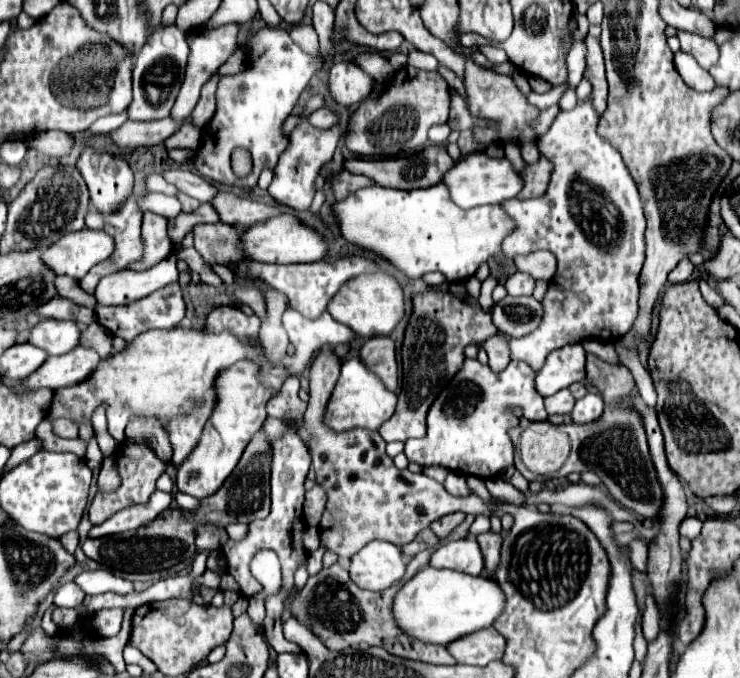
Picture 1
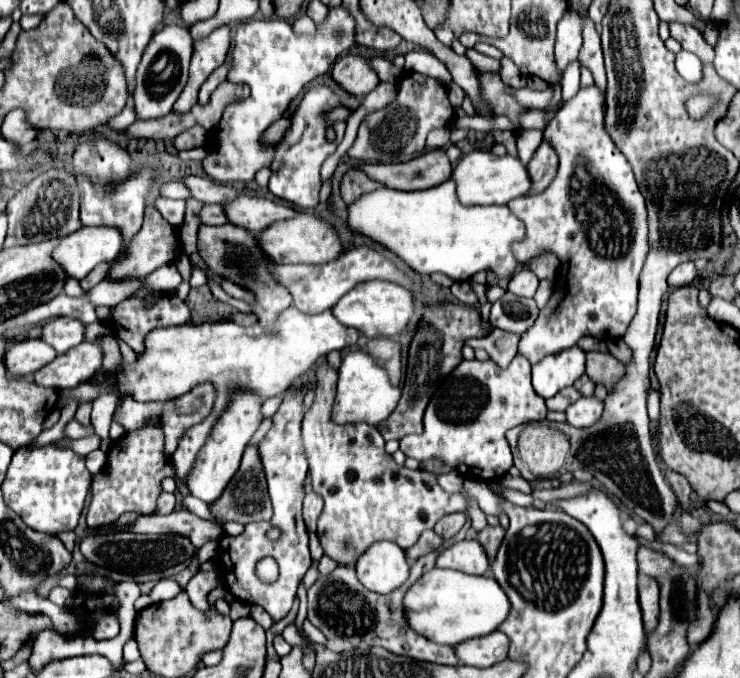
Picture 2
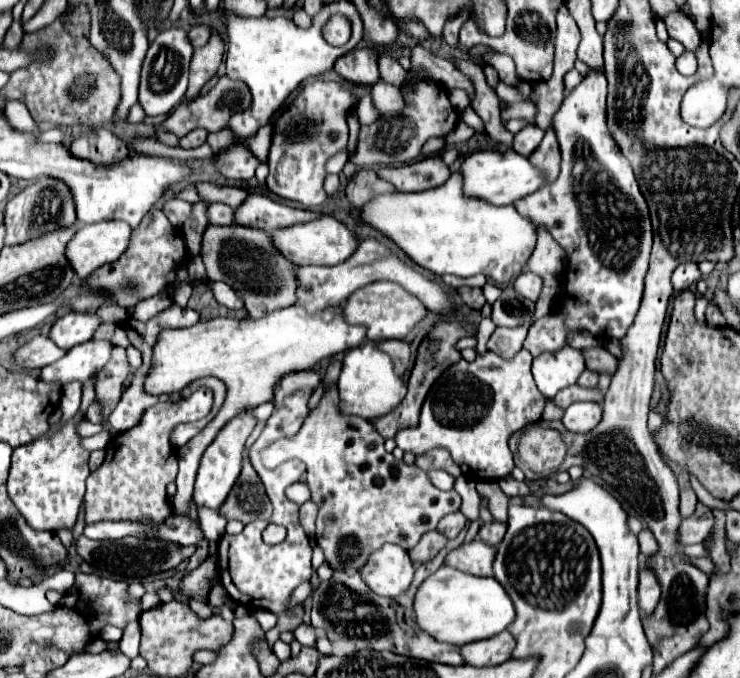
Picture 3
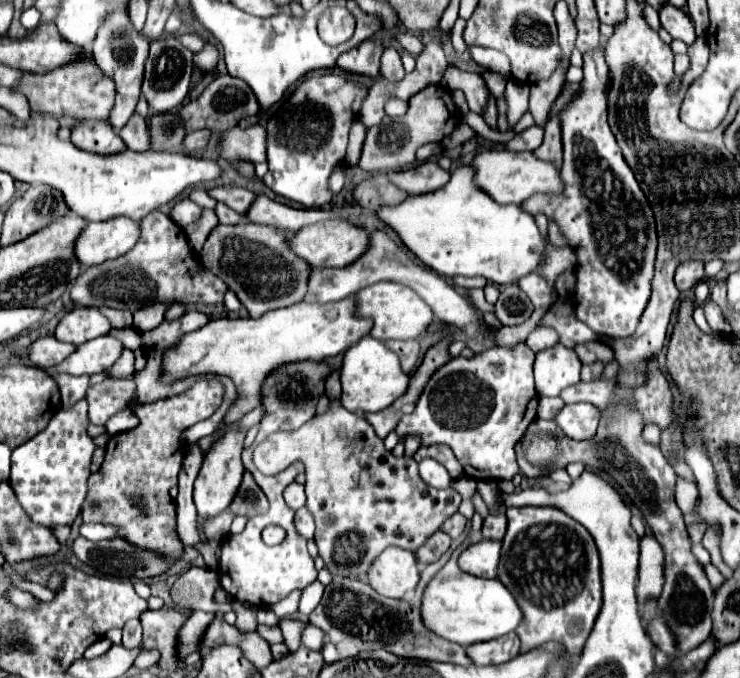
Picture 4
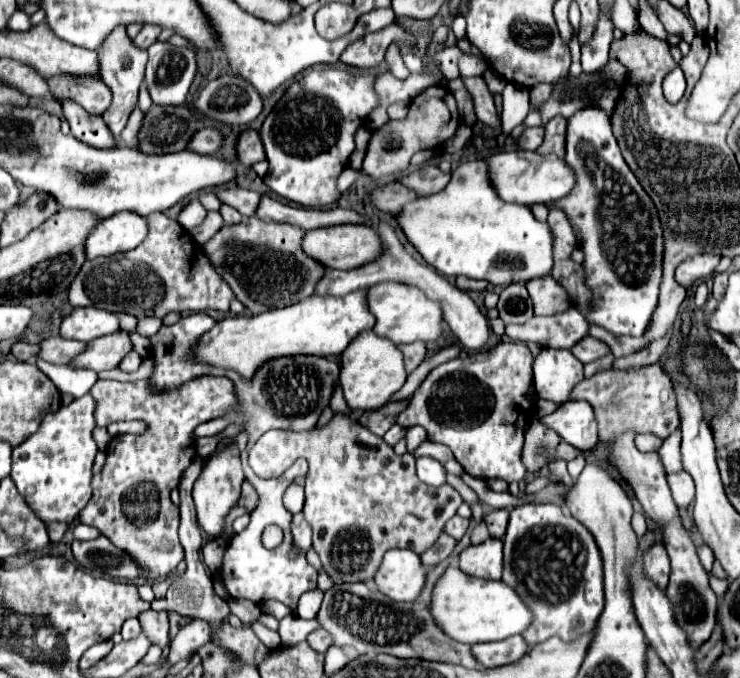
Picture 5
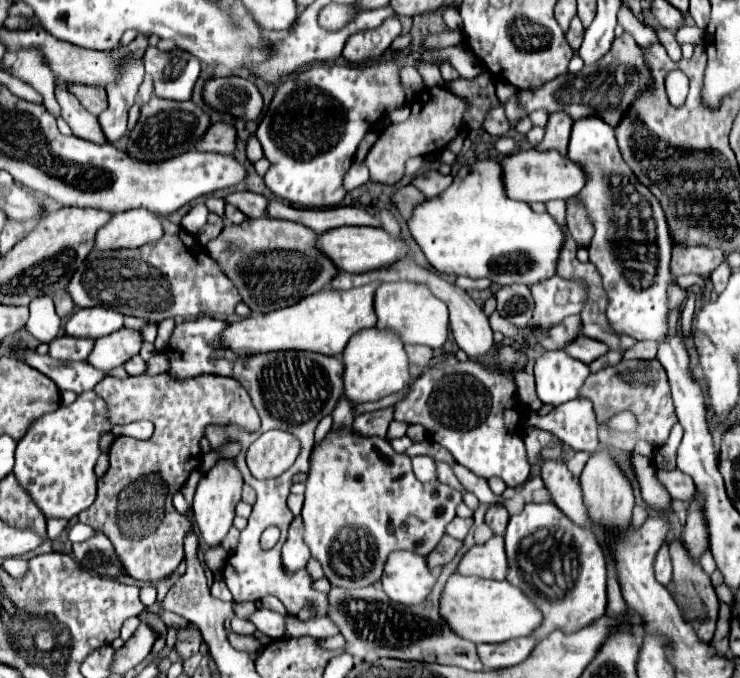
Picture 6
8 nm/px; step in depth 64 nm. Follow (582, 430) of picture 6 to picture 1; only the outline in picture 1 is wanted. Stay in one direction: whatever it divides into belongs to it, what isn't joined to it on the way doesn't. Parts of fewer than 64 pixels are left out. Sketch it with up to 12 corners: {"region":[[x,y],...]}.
{"region":[[586,394],[574,404],[574,424],[588,424],[602,416],[602,396]]}

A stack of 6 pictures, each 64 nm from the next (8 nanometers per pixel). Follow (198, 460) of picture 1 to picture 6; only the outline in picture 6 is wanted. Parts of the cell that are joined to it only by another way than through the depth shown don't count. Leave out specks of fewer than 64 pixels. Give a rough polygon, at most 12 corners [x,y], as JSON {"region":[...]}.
{"region":[[216,462],[194,494],[194,522],[208,548],[230,532],[240,472]]}

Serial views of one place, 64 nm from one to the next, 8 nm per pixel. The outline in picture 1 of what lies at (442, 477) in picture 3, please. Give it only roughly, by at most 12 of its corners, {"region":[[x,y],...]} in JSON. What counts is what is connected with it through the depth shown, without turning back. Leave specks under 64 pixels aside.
{"region":[[448,472],[444,488],[454,496],[468,496],[466,478]]}

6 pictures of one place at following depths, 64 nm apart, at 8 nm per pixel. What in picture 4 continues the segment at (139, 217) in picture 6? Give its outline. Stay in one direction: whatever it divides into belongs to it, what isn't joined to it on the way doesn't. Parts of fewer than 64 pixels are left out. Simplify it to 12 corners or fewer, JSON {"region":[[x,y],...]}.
{"region":[[128,216],[92,222],[76,242],[82,266],[132,250],[140,222]]}

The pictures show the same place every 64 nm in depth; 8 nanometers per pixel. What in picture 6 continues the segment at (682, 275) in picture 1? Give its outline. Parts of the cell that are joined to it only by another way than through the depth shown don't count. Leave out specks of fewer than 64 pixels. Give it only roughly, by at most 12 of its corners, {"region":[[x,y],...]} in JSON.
{"region":[[674,246],[672,276],[708,276],[724,260],[720,248]]}

